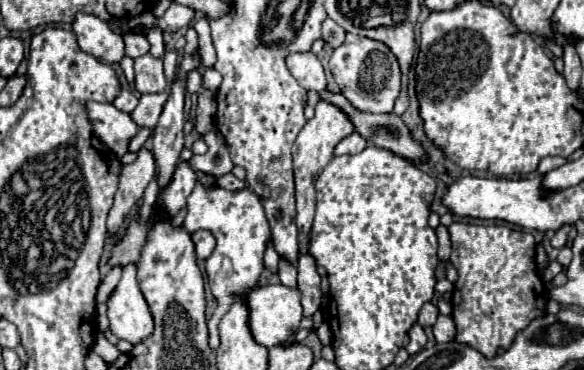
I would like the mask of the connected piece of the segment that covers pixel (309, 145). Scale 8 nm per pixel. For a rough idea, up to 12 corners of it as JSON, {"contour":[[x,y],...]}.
{"contour":[[320,100],[294,148],[300,252],[308,250],[316,178],[352,120]]}

